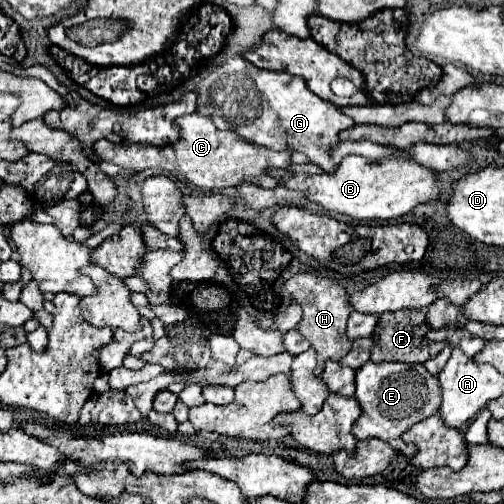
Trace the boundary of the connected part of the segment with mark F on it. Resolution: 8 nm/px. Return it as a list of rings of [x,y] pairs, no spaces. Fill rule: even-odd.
[[[396,311],[396,313],[384,313],[380,315],[378,327],[374,331],[374,349],[372,349],[372,361],[402,361],[402,363],[426,363],[434,355],[438,355],[446,343],[426,341],[426,333],[430,331],[430,325],[424,319],[424,311]]]

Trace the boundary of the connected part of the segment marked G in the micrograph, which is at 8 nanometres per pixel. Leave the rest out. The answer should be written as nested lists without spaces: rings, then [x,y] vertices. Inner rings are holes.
[[[228,59],[222,63],[222,67],[208,73],[200,81],[198,113],[212,117],[220,129],[232,129],[250,143],[264,145],[270,149],[284,149],[284,145],[286,145],[286,147],[292,147],[294,151],[306,153],[310,157],[310,161],[318,163],[324,171],[334,171],[334,163],[330,163],[330,147],[334,147],[334,143],[340,141],[338,133],[356,125],[354,119],[342,115],[342,111],[336,105],[314,95],[302,79],[286,75],[286,73],[258,69],[246,59]]]

